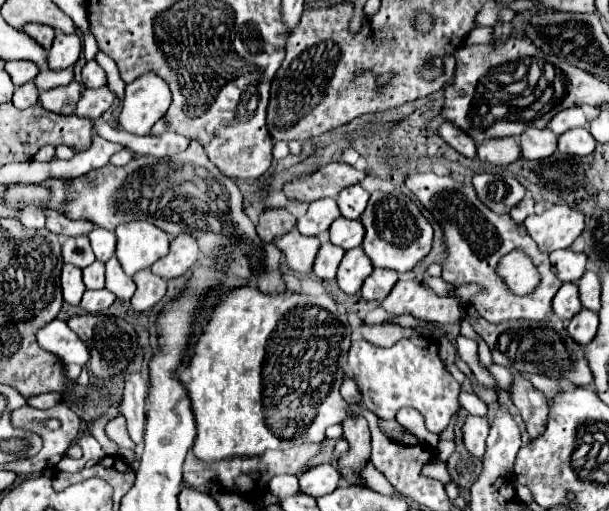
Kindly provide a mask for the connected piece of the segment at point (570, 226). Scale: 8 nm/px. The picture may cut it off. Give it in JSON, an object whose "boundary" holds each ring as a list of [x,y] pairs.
{"boundary":[[[555,204],[543,214],[529,216],[523,224],[543,252],[569,248],[585,228],[583,214],[567,204]]]}

